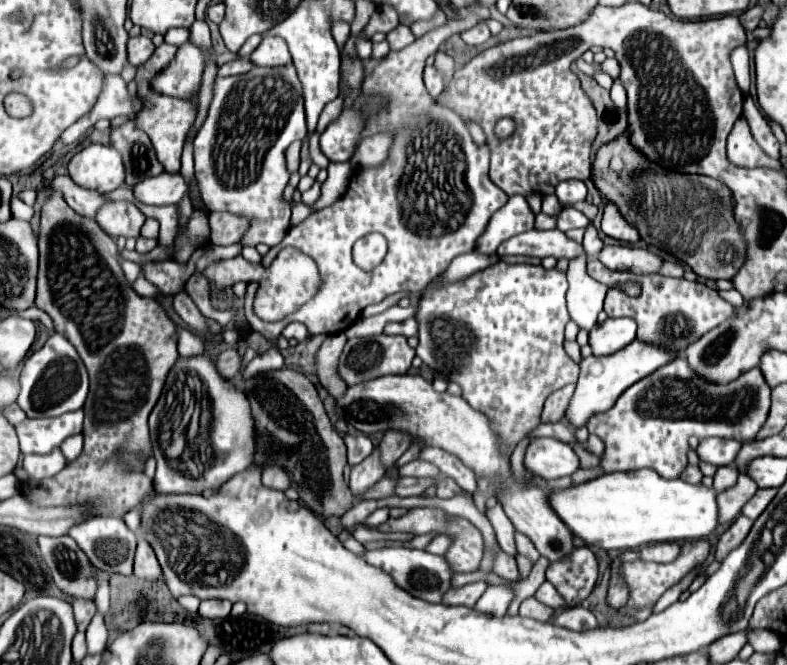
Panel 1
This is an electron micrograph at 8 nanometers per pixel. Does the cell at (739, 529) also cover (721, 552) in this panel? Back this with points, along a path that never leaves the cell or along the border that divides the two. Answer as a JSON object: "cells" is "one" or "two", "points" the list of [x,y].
{"cells":"one","points":[[729,545]]}

